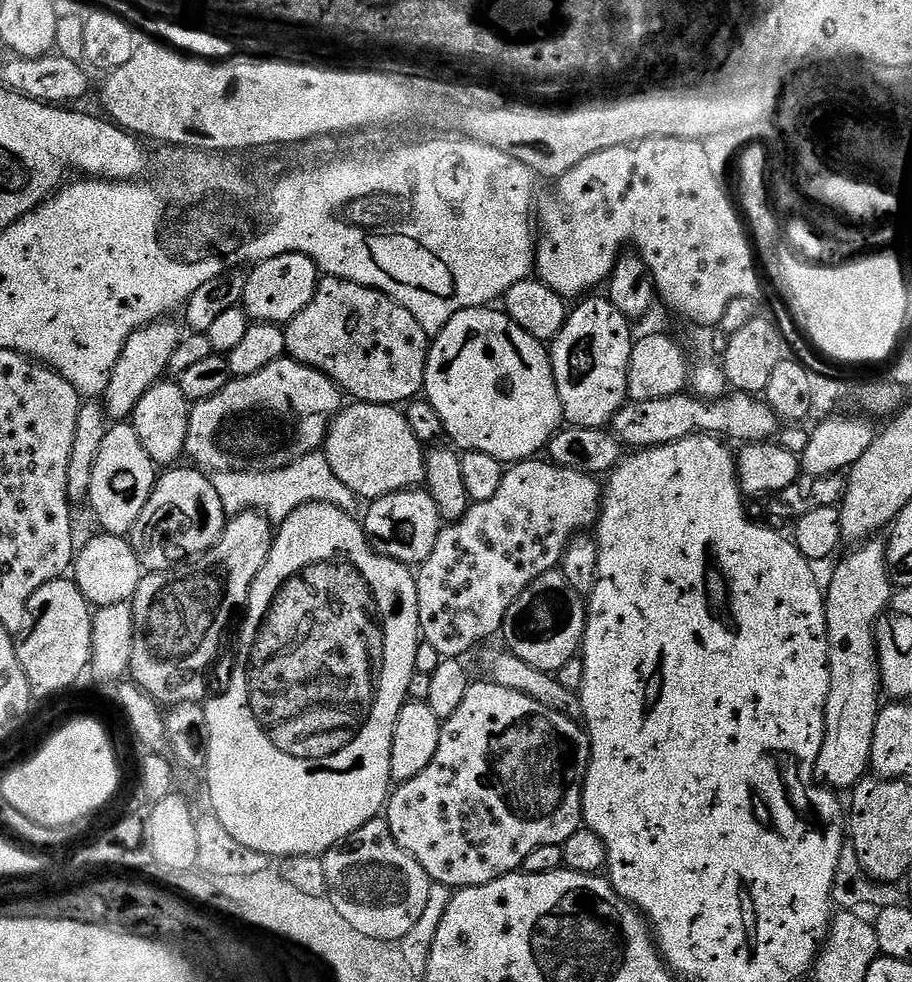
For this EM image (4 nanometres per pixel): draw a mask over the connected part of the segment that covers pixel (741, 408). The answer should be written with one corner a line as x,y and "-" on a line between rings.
733,391
723,398
709,400
695,394
681,394
657,398
655,402
625,403
613,414
610,431
625,449
632,448
628,450
659,448
662,444
687,440
700,433
715,434
729,441
768,442
777,435
778,417
776,411
756,394

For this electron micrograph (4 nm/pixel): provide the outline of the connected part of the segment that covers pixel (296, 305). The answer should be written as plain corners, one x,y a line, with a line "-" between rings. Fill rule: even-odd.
287,252
261,260
248,276
244,288
242,284
242,307
248,314
249,321
257,324
278,324
286,326
310,302
316,293
318,269
315,260
310,259
305,252

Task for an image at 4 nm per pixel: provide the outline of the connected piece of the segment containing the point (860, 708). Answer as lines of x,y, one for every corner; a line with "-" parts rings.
873,538
859,546
851,549
852,553
837,566
832,572
832,581
826,584
826,595
824,598
824,609
826,610
826,622
828,623
828,665
830,666
830,698
826,702
826,734
824,735
824,745
818,754
816,763
816,779
825,788
833,790
851,790
869,775
872,763
872,747
874,746
874,728
878,722
878,714
882,707
882,685
880,682
880,654
876,647
876,625
879,624
881,616
888,610
894,595
894,585
888,574
888,549
883,543
879,544
879,539

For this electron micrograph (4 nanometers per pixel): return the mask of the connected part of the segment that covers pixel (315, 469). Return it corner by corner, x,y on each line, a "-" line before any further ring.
314,451
304,456
295,463
281,468
274,472
223,472
217,473
213,477
213,484
218,490
219,500
222,502
225,515
240,515
247,511
259,511
275,523
283,523
286,517
307,502
316,504
330,504
336,508
347,509
348,504
357,503
358,497
348,489
345,484
338,479
337,475
331,470
328,460
321,451

